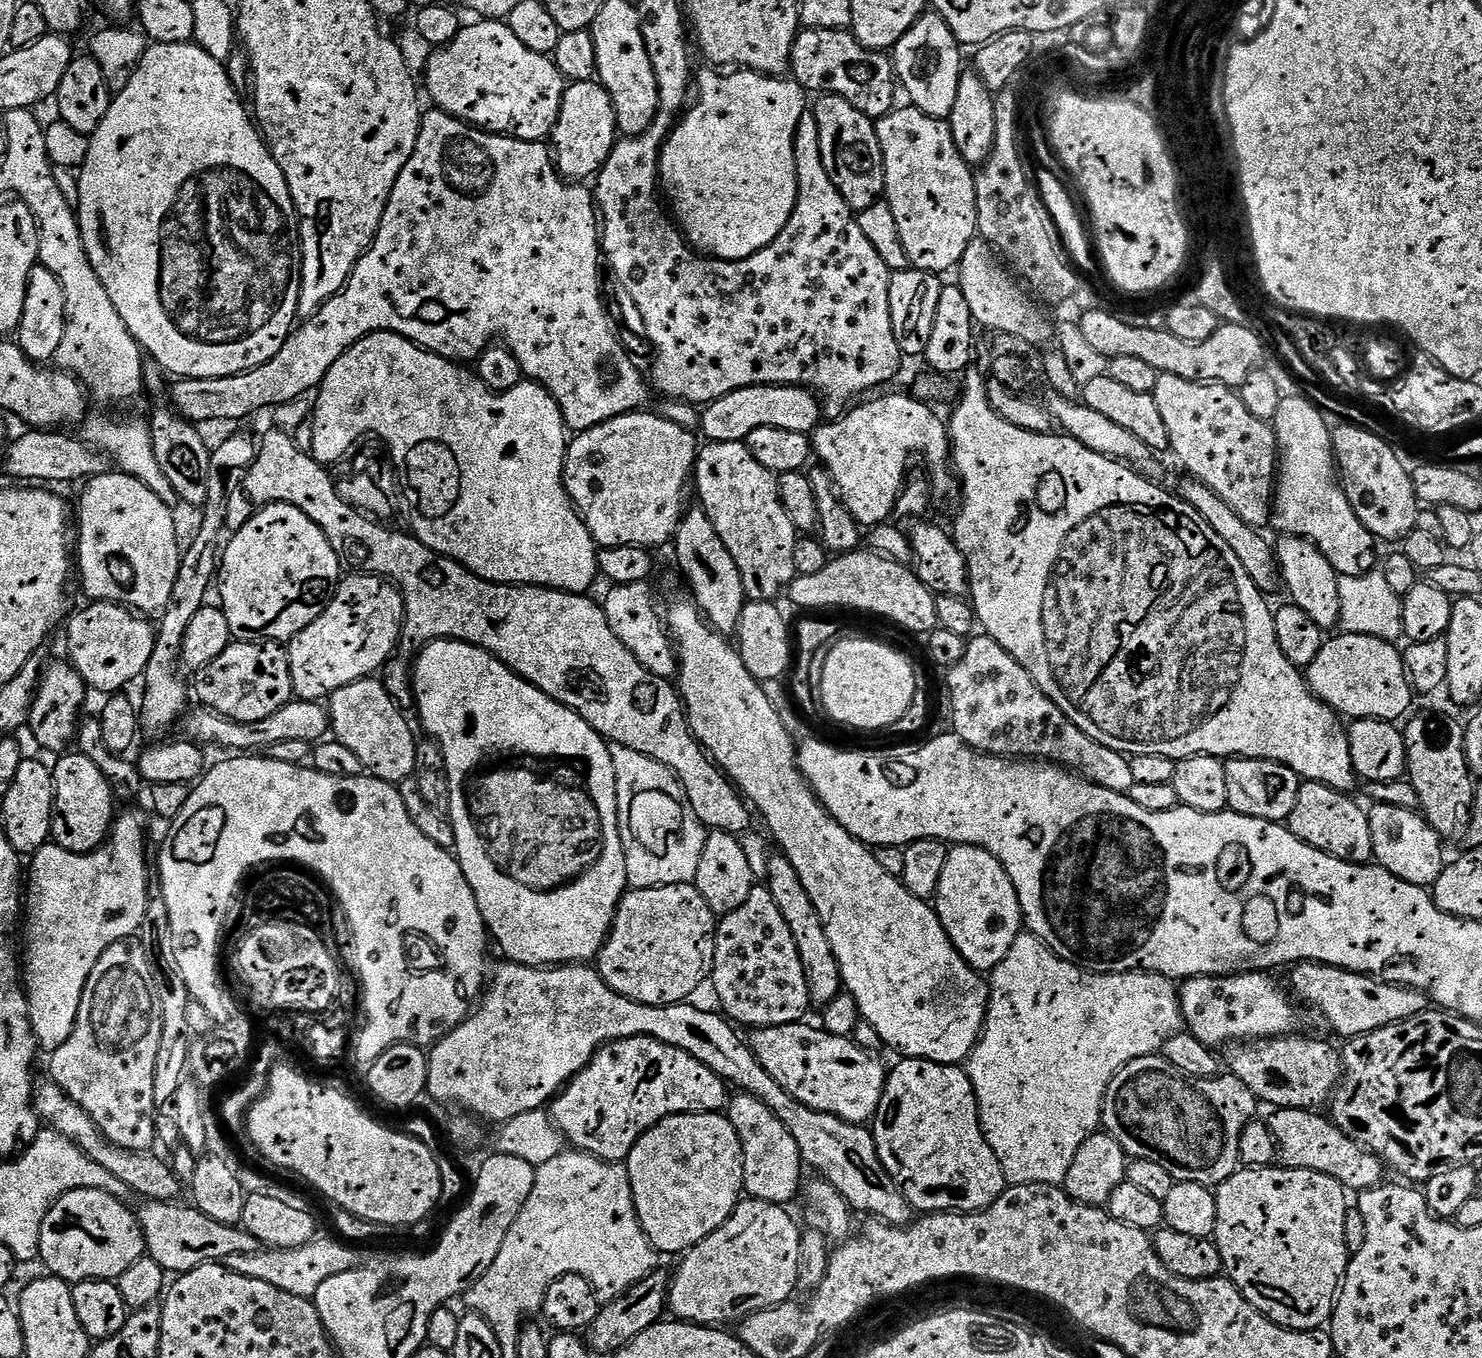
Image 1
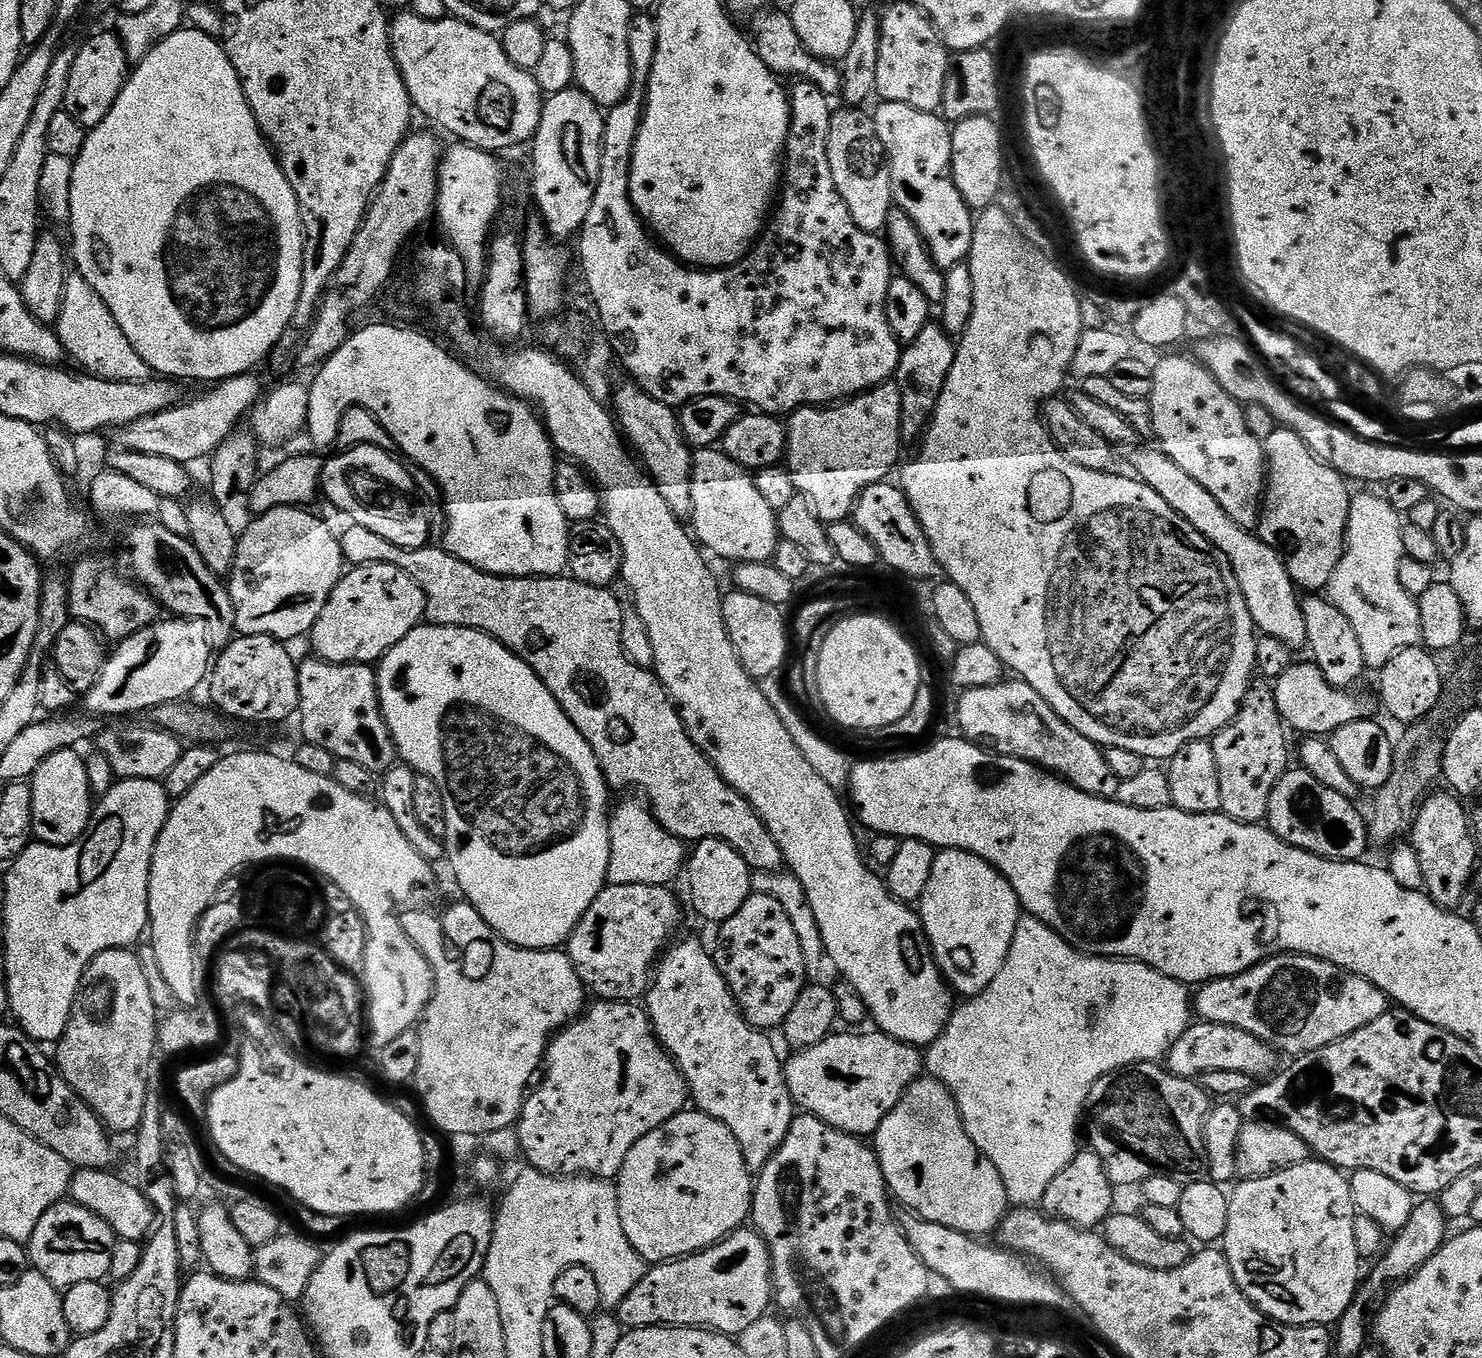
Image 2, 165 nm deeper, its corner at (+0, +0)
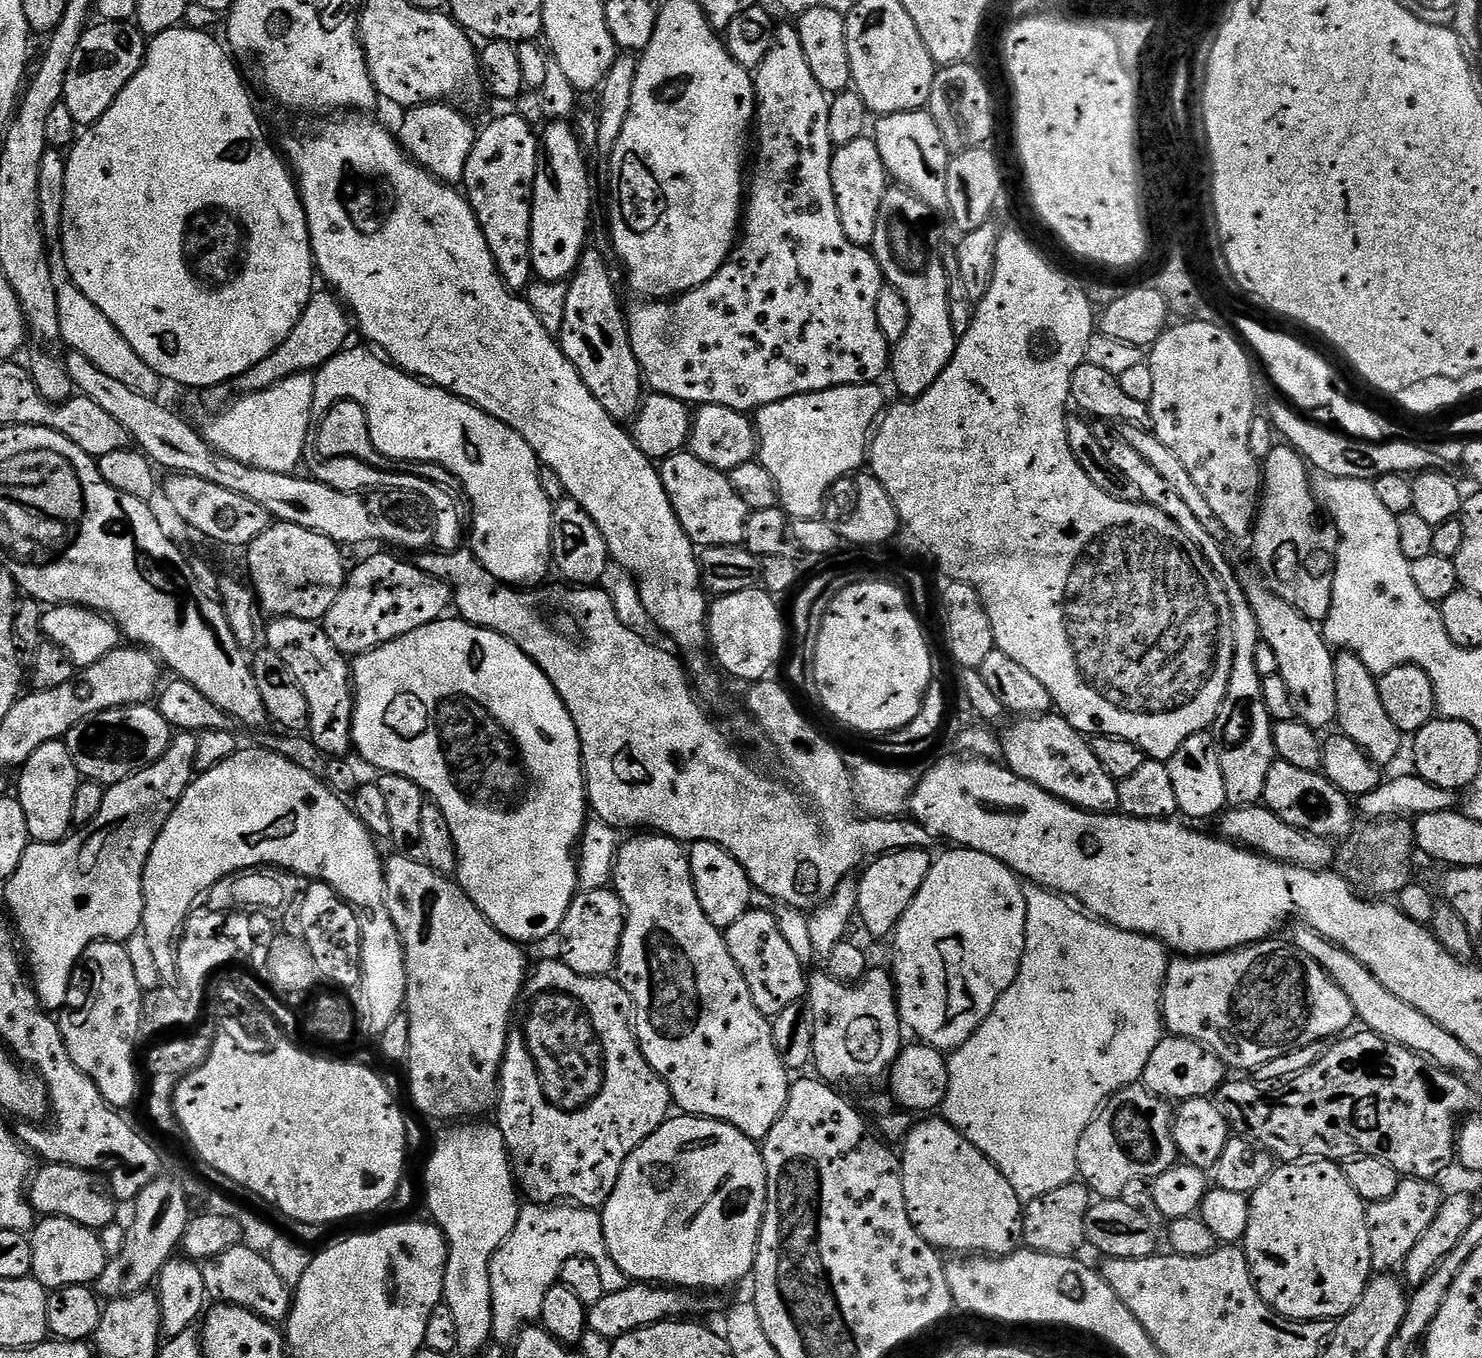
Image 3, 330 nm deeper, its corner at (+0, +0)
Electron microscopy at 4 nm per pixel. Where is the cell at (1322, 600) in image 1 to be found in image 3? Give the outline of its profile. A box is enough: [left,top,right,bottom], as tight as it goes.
[1334,650,1402,766]

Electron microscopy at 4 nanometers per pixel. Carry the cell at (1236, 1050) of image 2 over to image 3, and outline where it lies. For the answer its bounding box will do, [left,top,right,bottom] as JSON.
[1142,1034,1225,1102]

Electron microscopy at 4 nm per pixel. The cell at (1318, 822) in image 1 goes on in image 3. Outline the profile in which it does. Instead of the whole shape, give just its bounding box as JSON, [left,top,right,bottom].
[1262,759,1353,842]

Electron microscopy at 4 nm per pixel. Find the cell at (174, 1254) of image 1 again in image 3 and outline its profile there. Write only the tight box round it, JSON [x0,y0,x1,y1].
[30,1163,117,1230]

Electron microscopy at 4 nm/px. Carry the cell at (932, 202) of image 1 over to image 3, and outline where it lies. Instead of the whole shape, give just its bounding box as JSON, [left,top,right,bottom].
[874,110,950,210]

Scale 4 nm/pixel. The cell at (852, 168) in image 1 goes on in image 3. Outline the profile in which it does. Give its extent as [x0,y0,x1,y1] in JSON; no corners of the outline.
[830,135,890,248]

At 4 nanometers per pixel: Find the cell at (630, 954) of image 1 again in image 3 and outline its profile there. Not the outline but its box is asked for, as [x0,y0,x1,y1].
[558,887,624,976]

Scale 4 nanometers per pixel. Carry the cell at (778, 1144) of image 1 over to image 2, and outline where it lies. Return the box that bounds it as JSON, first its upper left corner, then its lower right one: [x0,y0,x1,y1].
[646,940,794,1174]

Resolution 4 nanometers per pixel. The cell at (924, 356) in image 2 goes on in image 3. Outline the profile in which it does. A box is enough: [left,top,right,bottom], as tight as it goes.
[870,186,956,398]

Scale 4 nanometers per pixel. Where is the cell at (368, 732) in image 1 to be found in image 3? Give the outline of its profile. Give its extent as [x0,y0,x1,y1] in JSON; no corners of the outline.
[262,616,356,758]

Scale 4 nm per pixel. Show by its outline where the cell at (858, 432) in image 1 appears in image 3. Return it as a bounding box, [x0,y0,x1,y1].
[754,383,885,521]

